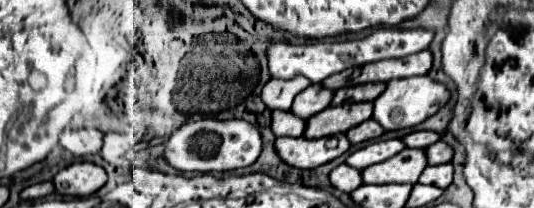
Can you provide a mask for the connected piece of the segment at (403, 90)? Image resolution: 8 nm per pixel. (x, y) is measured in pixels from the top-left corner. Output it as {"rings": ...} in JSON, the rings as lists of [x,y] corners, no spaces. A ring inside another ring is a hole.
{"rings":[[[427,75],[421,77],[407,77],[407,79],[393,79],[387,83],[385,93],[381,93],[373,105],[373,119],[377,123],[383,125],[383,129],[393,131],[393,129],[407,129],[407,127],[415,127],[421,121],[429,119],[431,115],[435,115],[439,111],[439,107],[435,105],[437,101],[445,101],[447,97],[451,97],[451,93],[447,91],[447,87],[439,81],[433,81]]]}

